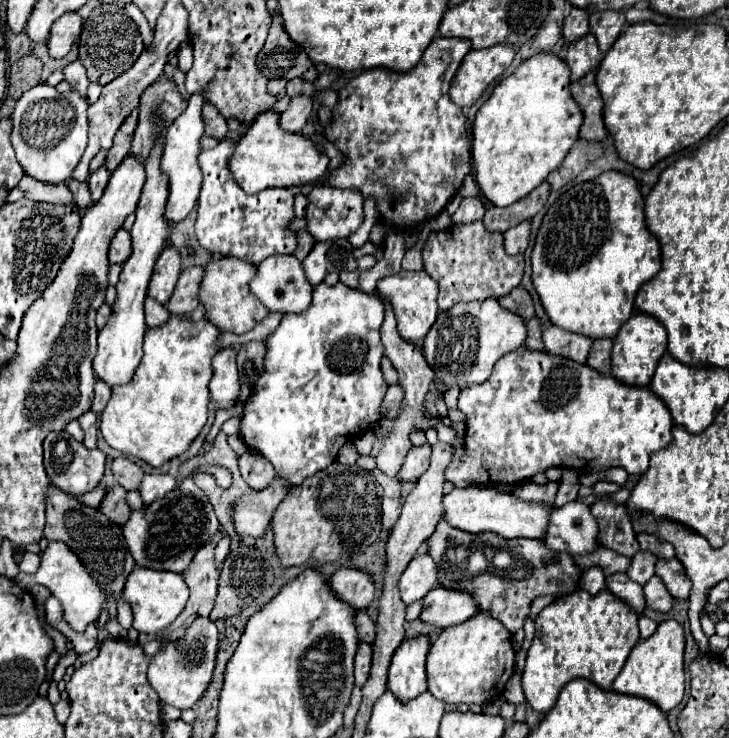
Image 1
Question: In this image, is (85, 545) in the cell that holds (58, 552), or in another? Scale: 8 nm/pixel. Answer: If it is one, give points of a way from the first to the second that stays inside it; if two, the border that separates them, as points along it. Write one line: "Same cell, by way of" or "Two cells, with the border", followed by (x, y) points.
Two cells, with the border (50, 541), (64, 542), (68, 548), (71, 548), (72, 552), (78, 556), (84, 568), (88, 571), (88, 574), (100, 585), (103, 593), (107, 596)

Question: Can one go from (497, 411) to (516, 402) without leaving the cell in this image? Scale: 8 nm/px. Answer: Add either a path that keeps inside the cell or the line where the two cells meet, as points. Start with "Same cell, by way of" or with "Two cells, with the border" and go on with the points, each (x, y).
Same cell, by way of (506, 406)

